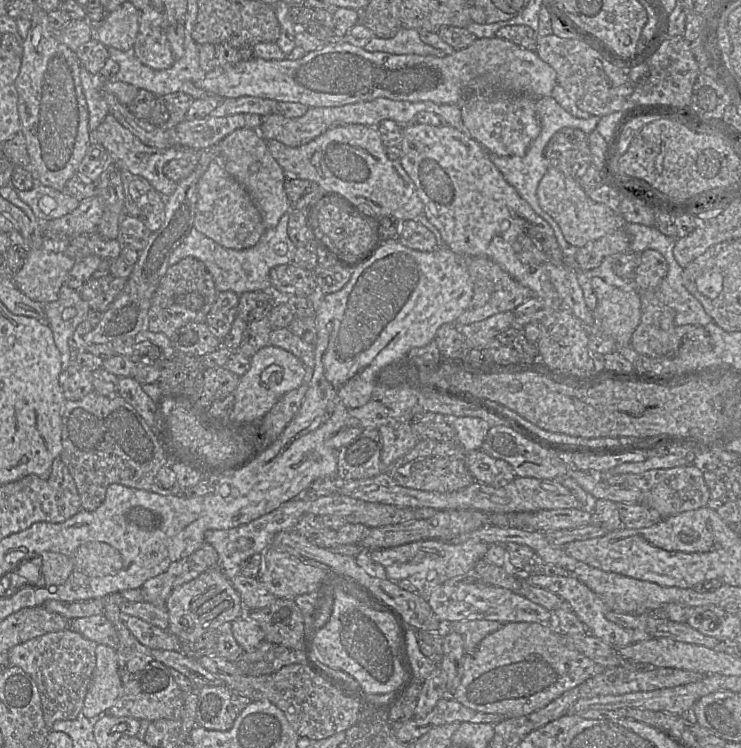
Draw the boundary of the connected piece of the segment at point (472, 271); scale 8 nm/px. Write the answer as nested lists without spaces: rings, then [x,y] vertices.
[[[466,256],[467,270],[473,288],[473,298],[469,307],[457,319],[460,327],[486,320],[496,314],[514,311],[535,293],[511,277],[500,265],[487,257]]]

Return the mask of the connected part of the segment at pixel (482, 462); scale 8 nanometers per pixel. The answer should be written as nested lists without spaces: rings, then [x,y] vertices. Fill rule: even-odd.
[[[482,449],[466,452],[465,463],[475,481],[492,487],[505,486],[517,477],[507,461],[493,458]]]

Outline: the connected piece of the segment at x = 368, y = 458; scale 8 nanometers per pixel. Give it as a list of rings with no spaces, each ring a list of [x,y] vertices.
[[[365,429],[337,451],[338,477],[359,480],[381,473],[382,438],[379,429]]]

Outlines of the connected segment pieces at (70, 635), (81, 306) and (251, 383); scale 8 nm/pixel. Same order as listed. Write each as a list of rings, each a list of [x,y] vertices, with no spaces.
[[[64,629],[30,639],[9,651],[11,666],[20,667],[35,681],[44,721],[49,730],[52,730],[56,721],[74,720],[82,711],[96,665],[97,645],[71,629]]]
[[[62,285],[56,301],[43,304],[47,325],[53,332],[54,342],[63,357],[63,369],[70,365],[72,352],[69,339],[78,325],[87,320],[89,304],[82,299],[79,291]]]
[[[273,345],[261,348],[250,358],[250,368],[240,377],[233,392],[235,404],[231,414],[232,424],[242,429],[257,429],[261,419],[283,395],[302,385],[304,375],[305,365],[291,352]]]

